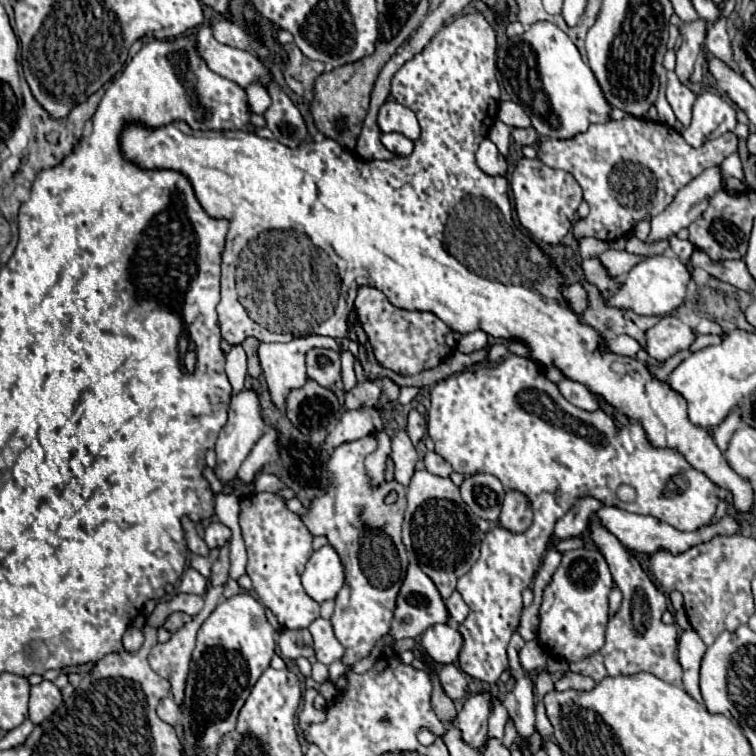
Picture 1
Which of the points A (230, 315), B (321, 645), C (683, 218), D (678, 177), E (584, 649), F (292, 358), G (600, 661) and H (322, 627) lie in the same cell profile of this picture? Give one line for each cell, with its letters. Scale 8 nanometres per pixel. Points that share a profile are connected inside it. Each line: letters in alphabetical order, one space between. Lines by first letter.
A
B H
C
D
E
F
G

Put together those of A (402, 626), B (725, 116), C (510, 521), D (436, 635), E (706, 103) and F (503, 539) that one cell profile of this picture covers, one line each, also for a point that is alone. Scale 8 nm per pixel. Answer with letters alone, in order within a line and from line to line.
A
B E
C
D
F

